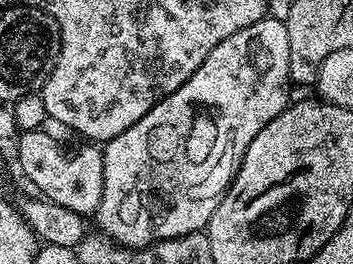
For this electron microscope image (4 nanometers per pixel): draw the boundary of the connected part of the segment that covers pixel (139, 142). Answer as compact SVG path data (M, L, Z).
M281 18L261 19L220 41L176 93L164 97L132 129L124 129L120 137L112 137L102 147L104 193L96 220L99 229L110 238L107 240L120 247L147 247L202 231L212 213L216 213L216 205L226 196L248 145L268 121L287 107L290 90L288 29Z

